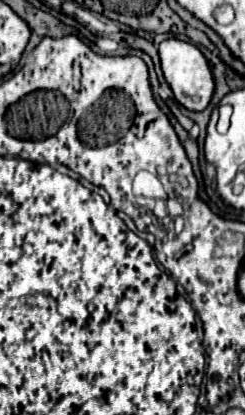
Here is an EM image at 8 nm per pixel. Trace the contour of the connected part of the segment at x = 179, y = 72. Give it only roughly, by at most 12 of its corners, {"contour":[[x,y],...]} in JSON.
{"contour":[[189,41],[159,45],[161,69],[175,99],[207,109],[215,79]]}

